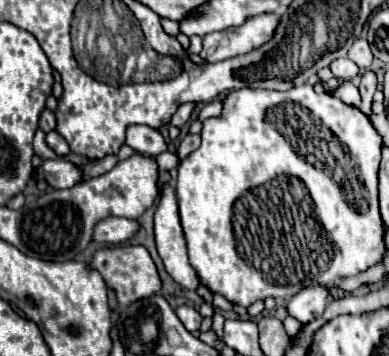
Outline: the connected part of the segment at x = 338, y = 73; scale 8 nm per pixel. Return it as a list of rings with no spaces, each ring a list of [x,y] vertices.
[[[337,58],[337,60],[331,62],[329,68],[331,68],[333,76],[339,78],[339,80],[353,80],[353,78],[359,76],[357,64],[353,60],[349,60],[349,58]]]

